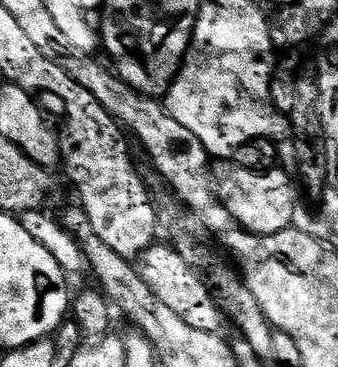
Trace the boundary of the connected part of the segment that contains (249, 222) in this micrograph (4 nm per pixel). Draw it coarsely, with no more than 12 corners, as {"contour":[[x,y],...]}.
{"contour":[[223,160],[215,193],[249,232],[290,230],[297,201],[283,168]]}

